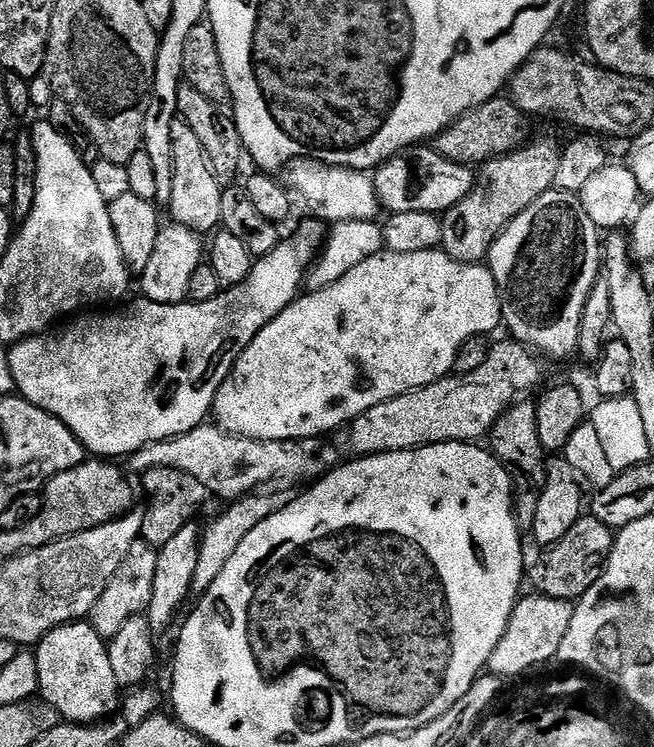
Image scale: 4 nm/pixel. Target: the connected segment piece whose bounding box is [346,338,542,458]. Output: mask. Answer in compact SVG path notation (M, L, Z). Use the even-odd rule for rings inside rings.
M505 338L501 344L493 343L488 349L486 362L465 376L449 374L444 379L425 388L415 388L412 392L402 394L393 400L382 402L357 420L347 425L348 448L356 458L379 456L381 452L405 452L411 448L425 448L427 444L449 444L450 442L480 442L491 433L494 422L505 410L511 408L531 388L539 389L541 357L533 349L523 345L519 340Z

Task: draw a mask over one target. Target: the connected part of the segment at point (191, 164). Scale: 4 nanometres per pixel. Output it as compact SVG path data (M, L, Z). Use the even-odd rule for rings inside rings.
M177 118L174 122L170 139L174 146L174 186L170 190L167 211L172 211L171 219L175 223L190 230L201 234L215 233L221 227L224 188L206 158L206 150L202 150L202 141L194 134L190 122L183 118Z

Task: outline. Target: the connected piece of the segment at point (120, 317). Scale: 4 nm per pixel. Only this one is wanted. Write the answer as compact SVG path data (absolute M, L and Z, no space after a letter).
M308 218L289 240L281 239L277 248L253 263L246 282L224 288L206 302L156 304L139 298L121 312L108 312L105 316L80 314L60 326L65 328L27 336L8 348L15 391L34 406L57 416L75 434L85 453L96 458L127 458L142 450L142 446L186 434L209 419L218 390L242 350L301 295L325 239L325 225L319 219Z

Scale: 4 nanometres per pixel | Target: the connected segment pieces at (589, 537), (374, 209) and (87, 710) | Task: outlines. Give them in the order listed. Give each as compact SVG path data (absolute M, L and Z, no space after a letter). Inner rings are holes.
M591 514L581 515L574 526L570 526L567 534L563 535L556 544L549 544L536 560L536 565L530 568L530 584L541 596L558 598L559 600L580 599L594 586L594 582L604 570L604 564L612 552L613 529L607 528L596 516Z
M297 158L287 165L286 183L297 197L308 203L313 217L324 222L342 220L373 220L381 215L380 199L376 193L376 181L367 171L343 168L311 158Z
M73 620L46 634L35 645L38 668L38 696L44 703L54 706L65 721L74 724L95 724L113 711L118 681L110 662L105 637L94 630L87 620Z

